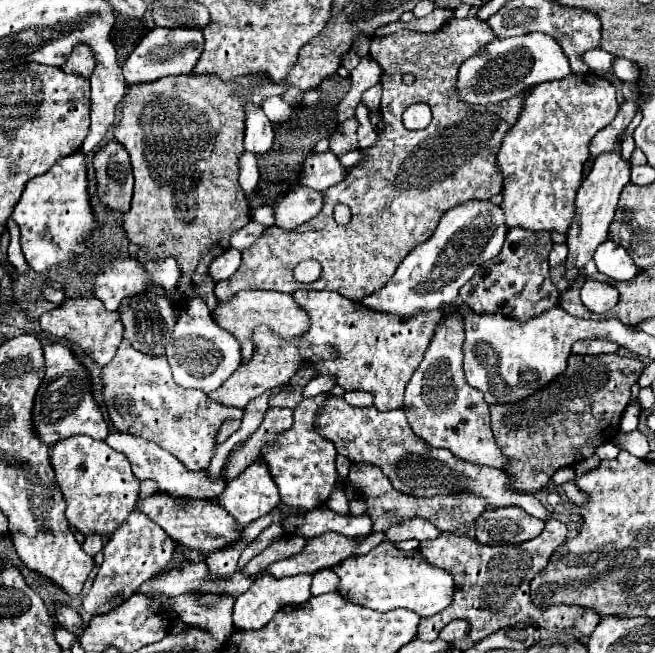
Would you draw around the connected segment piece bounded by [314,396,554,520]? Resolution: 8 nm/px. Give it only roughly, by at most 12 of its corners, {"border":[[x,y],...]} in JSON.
{"border":[[328,398],[316,432],[410,496],[470,490],[548,520],[510,474],[432,448],[404,410]]}

